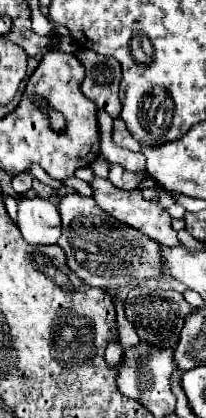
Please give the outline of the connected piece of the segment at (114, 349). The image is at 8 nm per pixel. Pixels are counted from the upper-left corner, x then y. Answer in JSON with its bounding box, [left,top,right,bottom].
[106,340,124,366]

